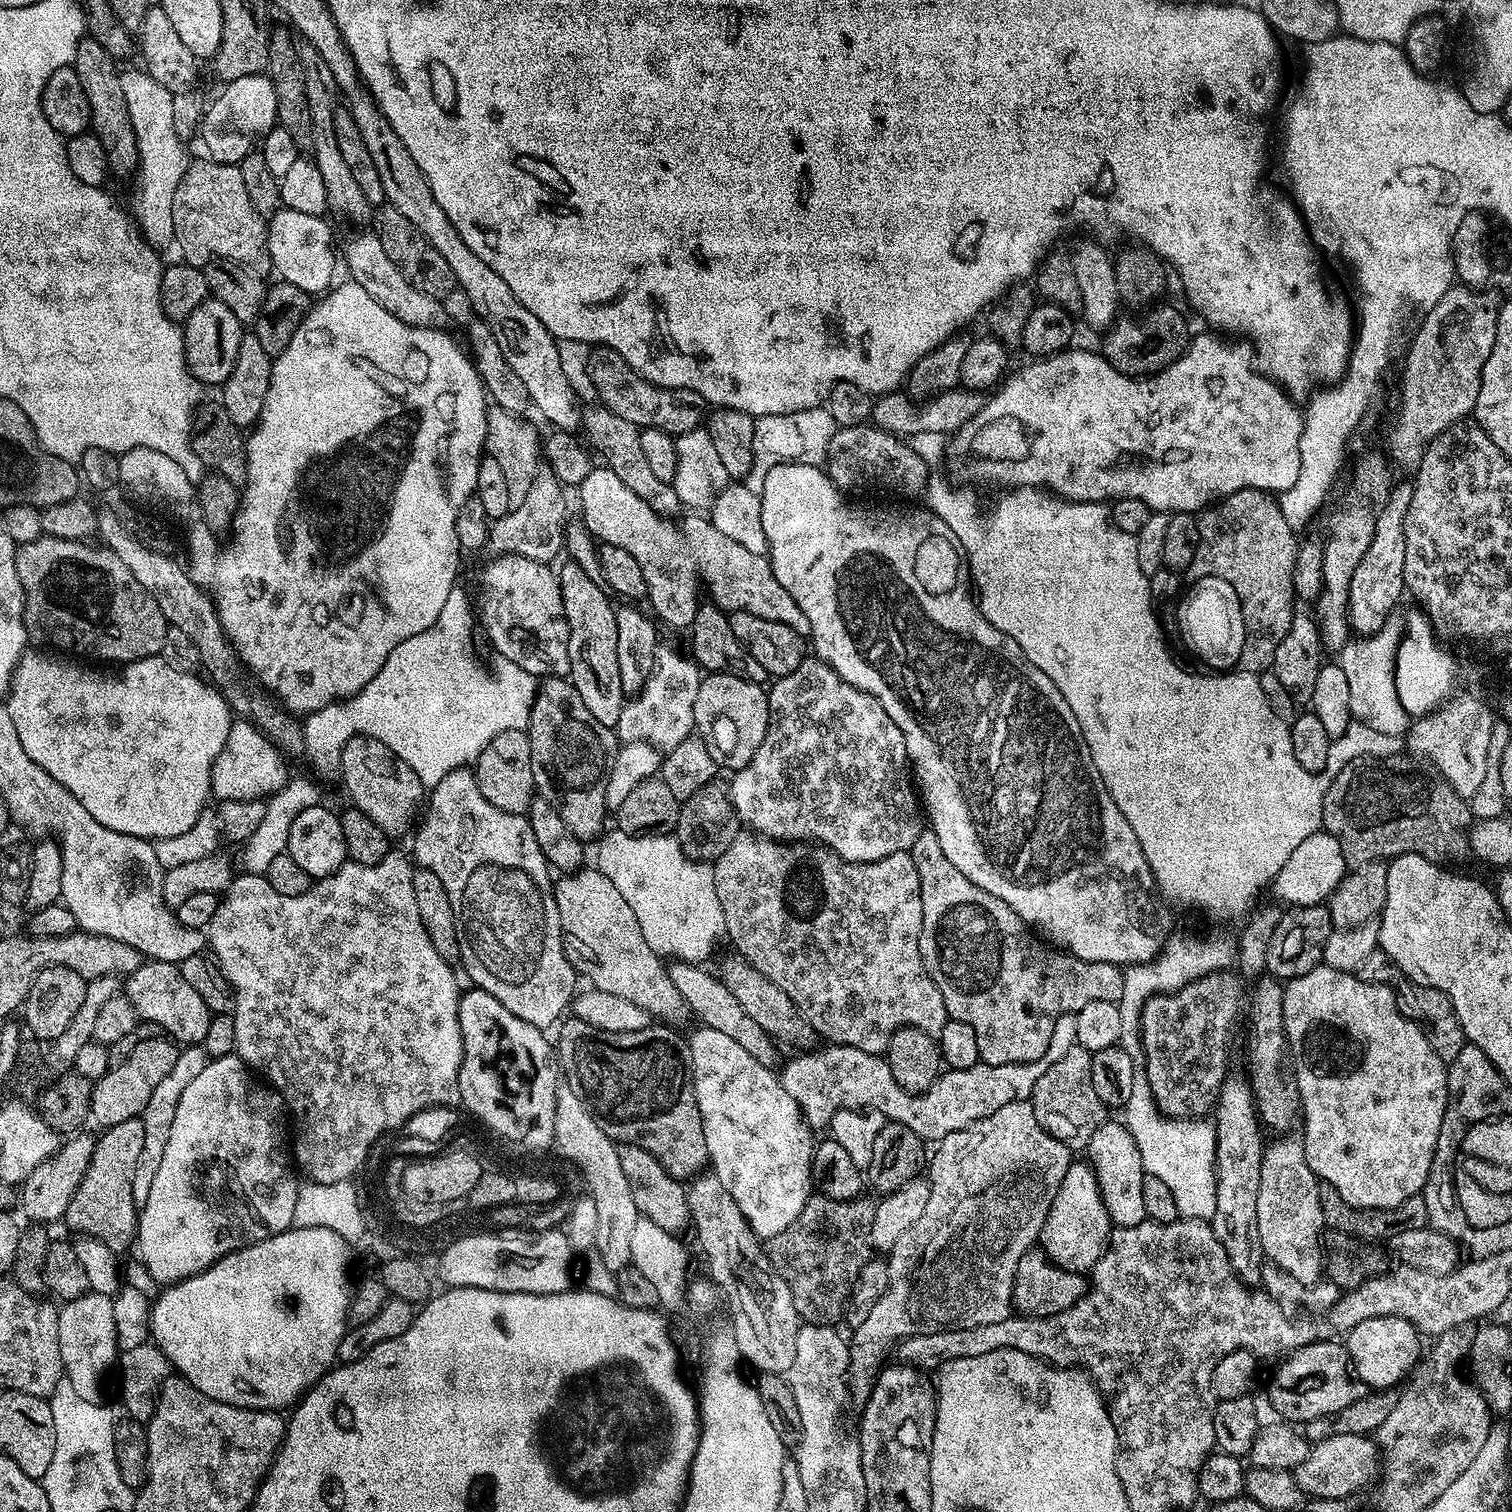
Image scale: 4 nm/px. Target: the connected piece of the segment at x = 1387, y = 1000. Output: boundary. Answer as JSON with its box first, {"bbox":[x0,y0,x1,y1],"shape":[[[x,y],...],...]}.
{"bbox":[1282,966,1448,1208],"shape":[[[1321,966],[1310,970],[1310,974],[1302,974],[1284,984],[1282,1014],[1286,1048],[1290,1053],[1291,1063],[1292,1060],[1296,1063],[1294,1087],[1298,1093],[1299,1107],[1302,1109],[1302,1122],[1304,1118],[1302,1139],[1306,1150],[1306,1162],[1310,1170],[1314,1170],[1316,1179],[1334,1186],[1334,1190],[1342,1194],[1342,1202],[1346,1202],[1352,1208],[1393,1208],[1406,1202],[1406,1198],[1421,1195],[1424,1183],[1428,1181],[1434,1150],[1438,1146],[1438,1134],[1442,1130],[1442,1118],[1448,1105],[1448,1070],[1446,1061],[1434,1054],[1422,1029],[1400,1013],[1395,992],[1386,984],[1362,982],[1356,977],[1355,972],[1343,972]]]}

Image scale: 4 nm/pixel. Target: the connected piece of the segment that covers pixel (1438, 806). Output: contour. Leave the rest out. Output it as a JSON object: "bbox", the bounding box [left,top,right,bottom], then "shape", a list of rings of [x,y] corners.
{"bbox":[1322,754,1473,866],"shape":[[[1411,754],[1381,760],[1355,760],[1329,779],[1322,802],[1323,831],[1338,838],[1345,861],[1352,866],[1369,864],[1375,860],[1388,862],[1393,856],[1402,854],[1418,854],[1441,866],[1456,866],[1452,864],[1469,859],[1468,834],[1473,823],[1469,801],[1457,794],[1440,771]]]}

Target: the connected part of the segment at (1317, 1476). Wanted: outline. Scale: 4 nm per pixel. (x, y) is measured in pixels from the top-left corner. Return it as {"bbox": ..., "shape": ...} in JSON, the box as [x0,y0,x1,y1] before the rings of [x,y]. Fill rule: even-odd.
{"bbox":[1294,1434,1381,1500],"shape":[[[1334,1434],[1334,1438],[1317,1440],[1311,1445],[1306,1462],[1294,1469],[1294,1475],[1305,1497],[1318,1500],[1348,1500],[1355,1492],[1362,1491],[1368,1483],[1371,1485],[1381,1471],[1380,1449],[1372,1436]]]}

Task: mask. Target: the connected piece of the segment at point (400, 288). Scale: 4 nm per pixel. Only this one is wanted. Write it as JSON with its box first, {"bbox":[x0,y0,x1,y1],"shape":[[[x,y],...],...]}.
{"bbox":[342,231,444,328],"shape":[[[375,231],[360,232],[352,236],[342,248],[342,264],[348,267],[351,283],[362,286],[372,298],[388,313],[394,314],[402,322],[416,328],[428,328],[441,325],[444,321],[444,304],[433,298],[432,295],[423,294],[420,290],[410,286],[408,279],[390,262],[386,250],[382,250],[382,242]]]}

